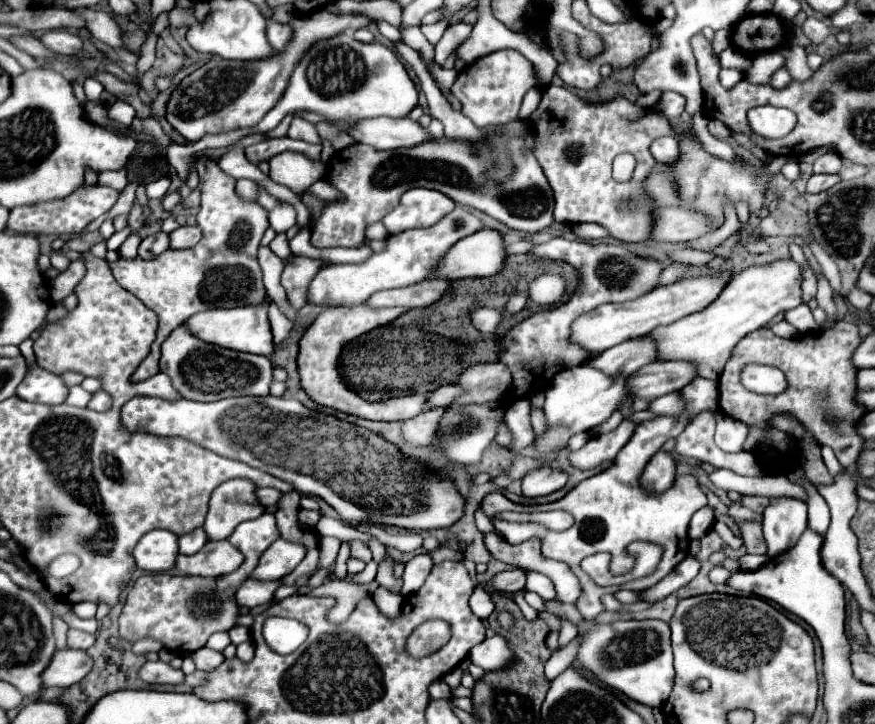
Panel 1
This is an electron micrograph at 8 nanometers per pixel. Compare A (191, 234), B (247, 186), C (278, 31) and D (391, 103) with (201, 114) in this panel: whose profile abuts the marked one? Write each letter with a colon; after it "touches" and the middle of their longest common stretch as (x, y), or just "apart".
A: apart
B: apart
C: touches (288, 40)
D: touches (281, 95)

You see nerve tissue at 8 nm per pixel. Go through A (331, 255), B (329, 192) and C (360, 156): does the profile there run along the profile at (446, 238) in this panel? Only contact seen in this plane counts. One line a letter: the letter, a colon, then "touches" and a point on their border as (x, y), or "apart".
A: touches (350, 263)
B: apart
C: touches (468, 208)

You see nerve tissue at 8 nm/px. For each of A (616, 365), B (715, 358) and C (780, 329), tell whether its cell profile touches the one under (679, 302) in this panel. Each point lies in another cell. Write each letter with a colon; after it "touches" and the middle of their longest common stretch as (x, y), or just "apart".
A: touches (619, 343)
B: touches (692, 312)
C: apart

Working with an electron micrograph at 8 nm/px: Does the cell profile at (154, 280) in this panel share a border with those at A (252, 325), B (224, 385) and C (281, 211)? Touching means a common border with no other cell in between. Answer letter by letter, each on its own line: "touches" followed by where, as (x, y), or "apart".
A: touches (224, 308)
B: touches (162, 342)
C: touches (267, 219)

